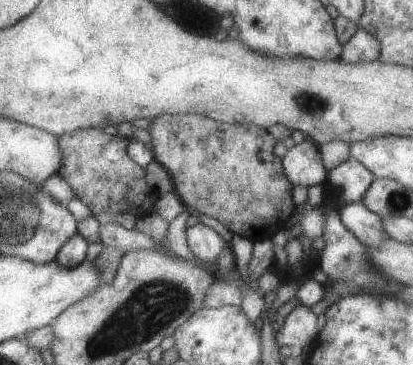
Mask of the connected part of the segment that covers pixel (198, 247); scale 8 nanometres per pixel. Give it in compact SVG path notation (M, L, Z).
M203 223L187 226L185 232L191 252L201 263L217 264L217 258L231 246L213 228Z

